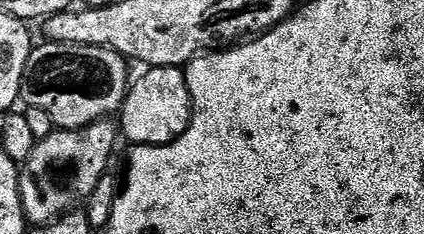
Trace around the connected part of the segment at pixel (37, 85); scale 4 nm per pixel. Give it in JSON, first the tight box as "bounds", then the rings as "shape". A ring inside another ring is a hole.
{"bounds":[20,44,130,129],"shape":[[[37,44],[33,48],[30,59],[26,59],[26,71],[22,71],[20,101],[26,103],[28,109],[46,111],[56,129],[85,129],[95,121],[103,121],[119,114],[130,88],[130,65],[121,53],[93,45],[43,44]]]}

